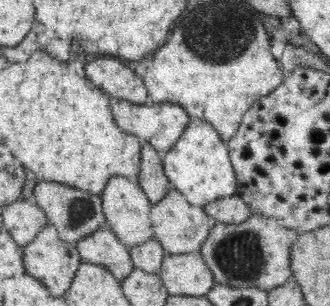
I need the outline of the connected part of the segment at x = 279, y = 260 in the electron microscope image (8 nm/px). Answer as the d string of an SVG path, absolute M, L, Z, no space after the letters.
M251 214L239 224L217 221L199 252L213 272L215 283L271 290L285 285L292 277L289 253L297 236L296 230L280 226L274 218Z

